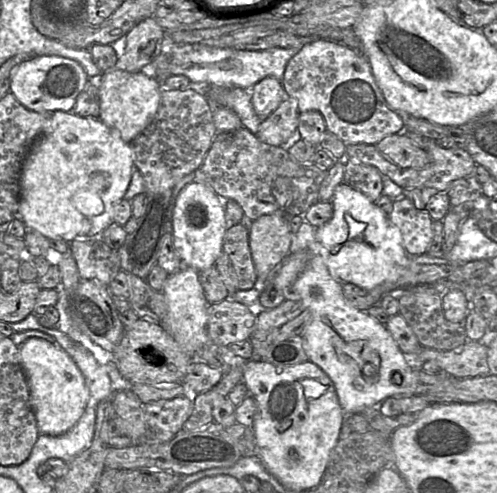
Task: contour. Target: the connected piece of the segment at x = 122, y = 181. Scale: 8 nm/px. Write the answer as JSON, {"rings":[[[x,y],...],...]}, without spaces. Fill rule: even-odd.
{"rings":[[[55,111],[51,114],[49,128],[33,143],[24,158],[20,174],[20,202],[17,217],[24,222],[28,230],[41,233],[48,239],[64,240],[71,243],[76,239],[98,238],[112,223],[115,207],[124,198],[135,168],[133,153],[129,143],[122,140],[120,132],[104,124],[99,118],[84,118],[73,112]]]}

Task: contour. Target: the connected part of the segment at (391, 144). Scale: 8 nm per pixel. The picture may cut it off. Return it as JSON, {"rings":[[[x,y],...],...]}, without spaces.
{"rings":[[[403,132],[386,136],[376,144],[377,149],[390,161],[401,168],[423,169],[430,163],[430,156],[413,143]]]}

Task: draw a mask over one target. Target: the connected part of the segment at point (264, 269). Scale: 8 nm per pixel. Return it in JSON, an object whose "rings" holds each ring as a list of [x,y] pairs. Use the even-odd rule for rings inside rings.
{"rings":[[[284,212],[262,215],[248,225],[249,246],[256,270],[255,289],[261,292],[268,274],[288,256],[292,233]]]}

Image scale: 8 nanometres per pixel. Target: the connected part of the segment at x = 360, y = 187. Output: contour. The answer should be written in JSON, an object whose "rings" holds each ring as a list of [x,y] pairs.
{"rings":[[[345,159],[343,179],[346,184],[363,193],[372,202],[383,194],[382,174],[371,165]]]}

